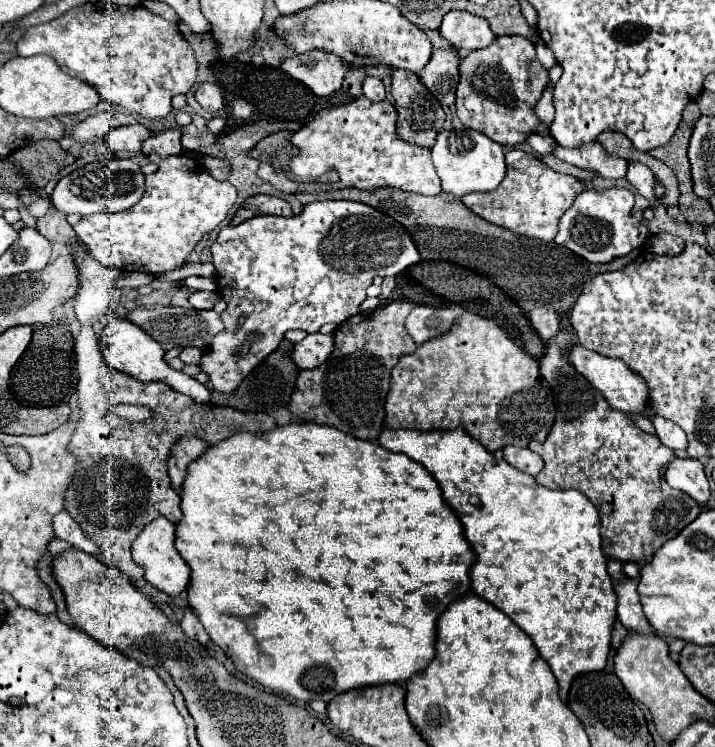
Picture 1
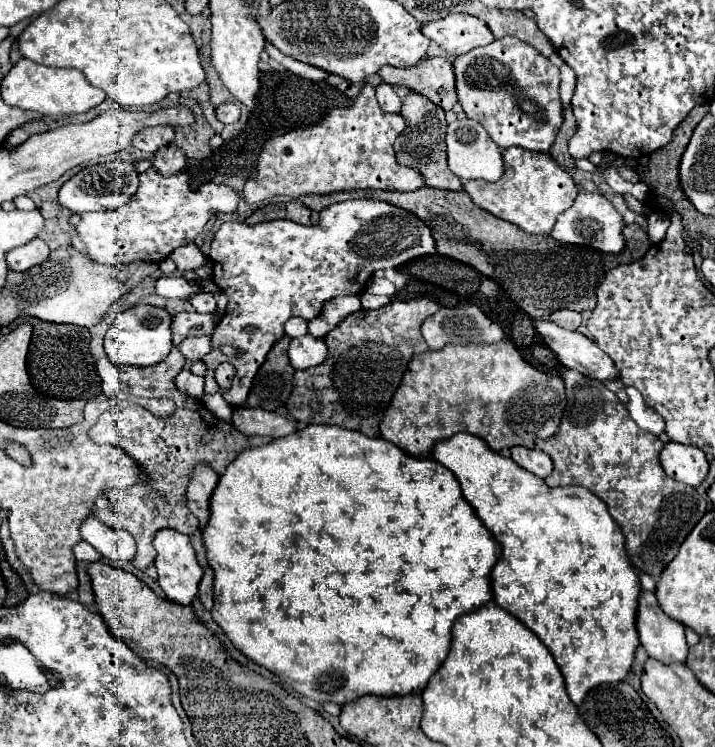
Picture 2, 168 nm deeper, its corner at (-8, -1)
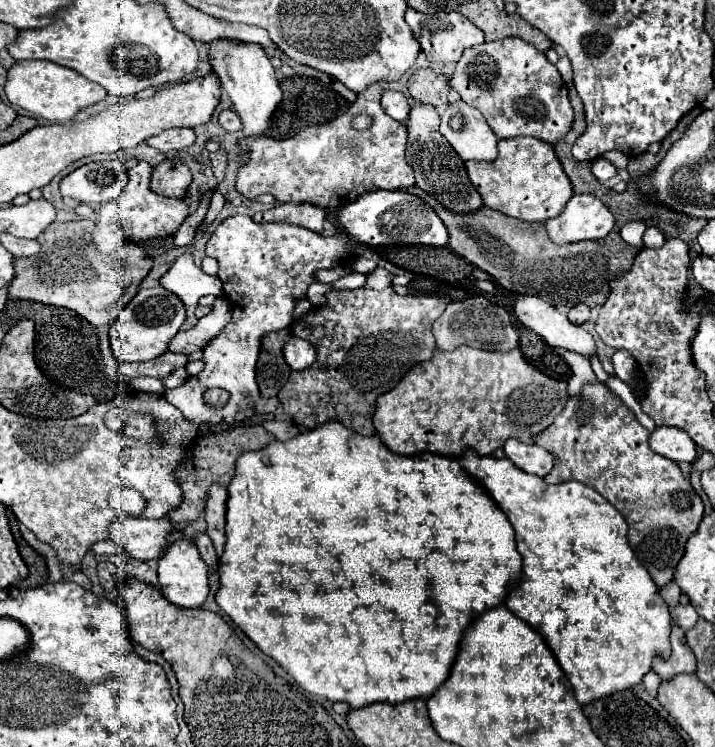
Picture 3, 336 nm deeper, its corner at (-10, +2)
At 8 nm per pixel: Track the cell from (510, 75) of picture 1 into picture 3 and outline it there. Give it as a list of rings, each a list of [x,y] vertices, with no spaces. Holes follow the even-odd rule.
[[[517,37],[469,47],[455,65],[451,85],[465,103],[483,113],[499,139],[531,135],[555,145],[573,125],[567,87],[557,67],[541,51]]]

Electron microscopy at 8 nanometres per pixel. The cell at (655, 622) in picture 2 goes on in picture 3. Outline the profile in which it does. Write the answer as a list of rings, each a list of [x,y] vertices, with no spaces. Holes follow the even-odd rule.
[[[673,625],[673,631],[671,631],[671,647],[673,647],[673,653],[669,659],[655,659],[653,663],[653,671],[661,677],[661,679],[673,679],[675,675],[681,675],[681,673],[695,673],[695,655],[693,651],[687,647],[687,641],[685,641],[685,631],[679,629],[677,625]]]

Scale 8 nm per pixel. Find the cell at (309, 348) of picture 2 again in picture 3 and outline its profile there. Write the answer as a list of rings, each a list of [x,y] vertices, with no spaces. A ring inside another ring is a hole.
[[[291,337],[283,347],[285,361],[291,369],[307,369],[315,361],[315,347],[299,337]]]

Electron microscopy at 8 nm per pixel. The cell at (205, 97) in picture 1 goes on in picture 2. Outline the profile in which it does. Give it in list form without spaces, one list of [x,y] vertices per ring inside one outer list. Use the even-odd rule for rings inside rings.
[[[223,102],[221,106],[217,106],[217,118],[223,124],[233,124],[239,120],[239,106],[235,102]]]

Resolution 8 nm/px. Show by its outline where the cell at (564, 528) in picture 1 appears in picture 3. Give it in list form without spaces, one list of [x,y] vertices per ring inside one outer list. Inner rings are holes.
[[[467,451],[459,461],[469,475],[487,487],[487,493],[505,511],[517,533],[517,551],[523,557],[523,577],[521,583],[509,591],[505,605],[537,631],[541,627],[549,649],[571,681],[581,705],[639,685],[645,673],[651,671],[655,657],[667,659],[667,655],[671,655],[669,607],[659,595],[659,587],[649,571],[635,559],[627,543],[627,523],[623,515],[605,497],[583,483],[565,481],[547,485],[541,477],[519,471],[509,459],[495,459],[491,455],[481,457],[475,455],[475,451]]]

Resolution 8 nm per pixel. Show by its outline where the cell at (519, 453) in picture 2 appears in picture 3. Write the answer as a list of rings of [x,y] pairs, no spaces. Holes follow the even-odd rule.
[[[507,439],[503,451],[505,451],[507,459],[511,459],[515,463],[515,467],[519,467],[525,473],[537,475],[537,477],[545,477],[553,467],[551,453],[535,443],[523,445],[517,439]]]

